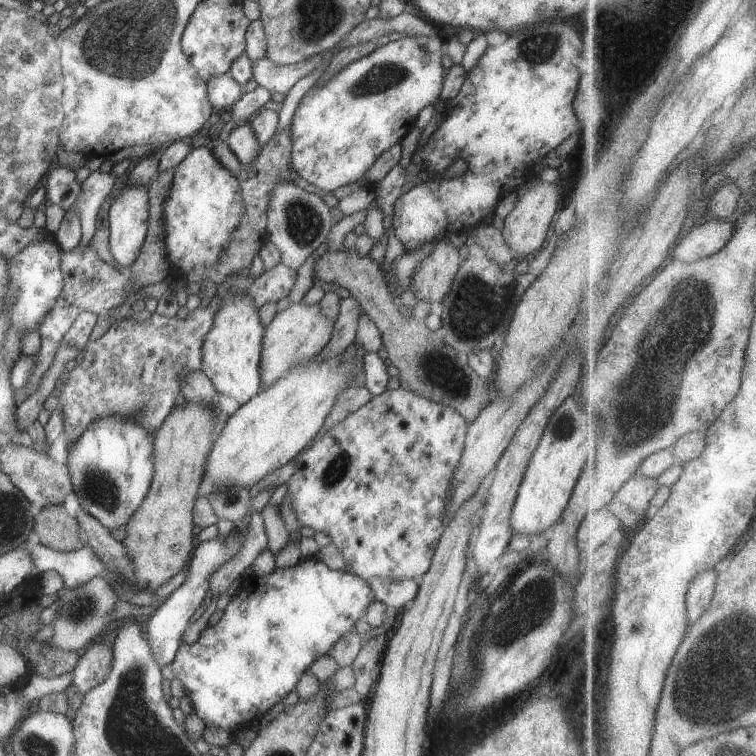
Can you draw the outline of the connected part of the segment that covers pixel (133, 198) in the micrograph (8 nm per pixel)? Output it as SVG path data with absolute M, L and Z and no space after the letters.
M127 185L115 196L109 209L109 243L116 262L125 270L139 257L148 232L149 190L144 185Z

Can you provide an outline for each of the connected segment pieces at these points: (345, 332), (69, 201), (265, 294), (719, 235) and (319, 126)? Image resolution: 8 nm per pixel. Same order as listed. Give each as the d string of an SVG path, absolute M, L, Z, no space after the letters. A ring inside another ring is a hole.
M352 296L340 299L339 315L335 320L328 344L321 350L321 358L328 359L340 355L346 350L347 346L353 343L356 338L358 317L361 306Z
M56 162L48 173L46 201L54 206L58 204L65 211L69 211L81 193L81 184L76 181L76 171L64 168Z
M280 261L276 266L265 270L262 275L255 278L246 294L253 298L257 309L267 302L277 303L290 294L296 274L297 271Z
M718 218L697 224L675 248L674 260L695 263L715 255L728 246L734 236L735 226L735 220L728 222Z
M402 36L345 66L327 81L316 83L307 91L290 124L291 163L297 174L312 186L330 193L340 186L360 181L385 150L400 143L415 127L420 110L439 100L446 71L442 67L443 43L440 37Z

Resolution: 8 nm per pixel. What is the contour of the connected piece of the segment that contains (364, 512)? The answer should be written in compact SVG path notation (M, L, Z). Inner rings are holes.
M402 387L396 390L386 389L382 394L373 396L370 402L361 406L342 422L335 424L320 440L316 441L312 448L302 452L302 455L296 460L296 471L289 480L286 494L290 494L292 497L292 504L300 526L310 526L315 531L328 534L332 538L332 543L342 551L350 570L366 582L369 582L374 577L404 580L422 576L430 568L433 554L445 528L443 516L447 504L450 502L451 480L453 472L461 461L467 428L467 420L458 411L425 399Z

